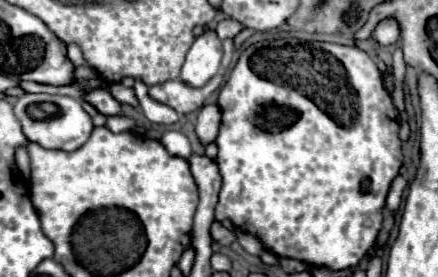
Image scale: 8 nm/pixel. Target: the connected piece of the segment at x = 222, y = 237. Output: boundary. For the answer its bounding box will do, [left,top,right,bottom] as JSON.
[210,222,236,246]

